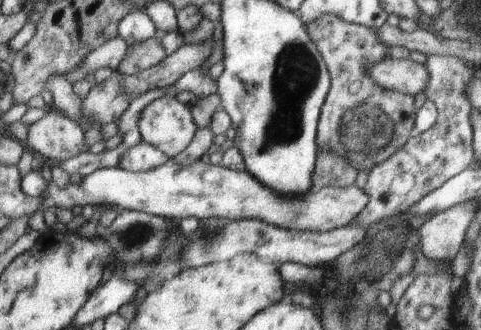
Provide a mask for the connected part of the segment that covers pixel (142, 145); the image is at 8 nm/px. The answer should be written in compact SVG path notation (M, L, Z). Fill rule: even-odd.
M141 140L138 145L122 154L117 167L126 171L141 172L157 168L167 161L167 156L161 150Z

